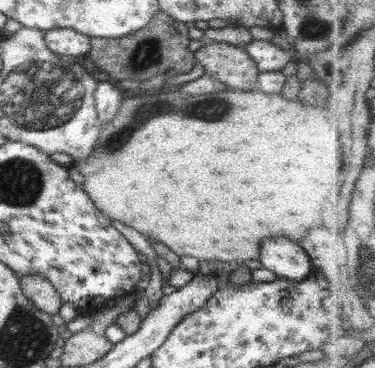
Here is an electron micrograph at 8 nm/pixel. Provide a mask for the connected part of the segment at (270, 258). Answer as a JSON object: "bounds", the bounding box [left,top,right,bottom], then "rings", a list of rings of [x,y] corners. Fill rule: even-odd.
{"bounds":[258,238,312,282],"rings":[[[287,238],[261,240],[258,261],[276,277],[299,282],[312,271],[311,261],[298,244]]]}

